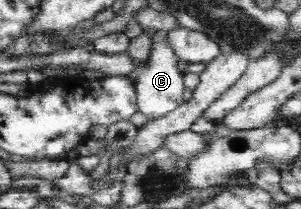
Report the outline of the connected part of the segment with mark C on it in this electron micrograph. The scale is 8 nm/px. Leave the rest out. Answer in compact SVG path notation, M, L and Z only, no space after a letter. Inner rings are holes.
M165 30L151 33L151 52L149 52L147 64L136 74L135 87L137 87L139 110L151 118L159 118L187 102L183 100L184 92L187 92L183 82L185 72L179 68L180 59L170 46L168 35L169 31ZM165 102L181 102L181 104L165 104Z

